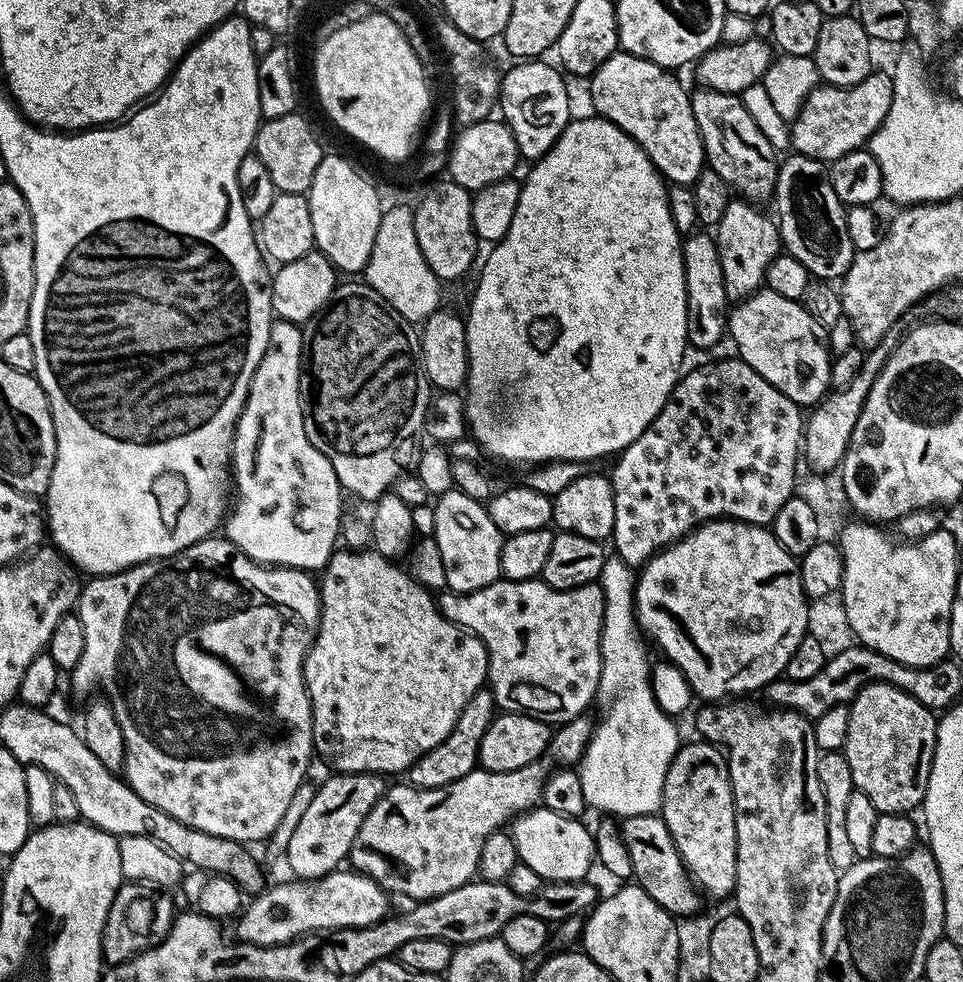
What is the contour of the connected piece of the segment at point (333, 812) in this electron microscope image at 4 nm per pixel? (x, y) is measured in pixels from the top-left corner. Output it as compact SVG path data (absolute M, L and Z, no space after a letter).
M346 772L332 774L324 785L317 787L314 802L310 802L306 814L302 814L302 822L298 822L298 830L294 830L288 843L286 859L293 877L309 882L320 880L349 859L354 838L358 838L358 830L362 830L362 822L366 822L366 814L374 810L385 794L384 780L383 775L371 772Z

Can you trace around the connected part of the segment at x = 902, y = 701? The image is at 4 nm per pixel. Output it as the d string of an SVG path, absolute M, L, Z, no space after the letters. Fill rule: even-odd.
M867 684L847 705L848 717L850 718L850 726L846 729L846 742L842 749L846 762L850 762L850 774L854 774L854 782L856 783L856 791L866 794L866 798L870 798L870 802L874 802L877 812L903 812L912 814L923 805L924 795L926 794L926 786L930 778L930 770L932 769L932 759L936 753L936 725L937 717L934 715L933 709L922 706L922 702L918 702L914 698L910 698L910 694L906 694L902 690L898 690L892 684Z

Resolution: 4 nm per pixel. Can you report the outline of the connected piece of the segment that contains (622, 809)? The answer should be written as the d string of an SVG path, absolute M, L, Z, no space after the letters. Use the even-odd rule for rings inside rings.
M612 554L607 557L600 571L598 581L604 599L602 630L600 631L600 687L599 695L613 696L612 705L604 712L604 717L592 729L592 737L580 759L578 771L582 782L582 794L588 808L597 808L600 814L612 818L625 816L650 816L661 811L664 803L664 783L670 762L676 757L682 737L676 729L677 721L667 716L654 702L650 659L644 649L645 637L636 620L636 578L637 573L622 558Z

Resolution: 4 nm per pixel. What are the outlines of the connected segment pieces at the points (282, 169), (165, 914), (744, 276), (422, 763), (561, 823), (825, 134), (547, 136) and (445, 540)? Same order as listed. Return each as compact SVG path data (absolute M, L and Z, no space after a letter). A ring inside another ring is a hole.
M294 111L282 118L264 120L256 131L254 154L262 166L266 166L277 193L305 195L314 182L314 170L318 170L318 162L322 162L326 155L326 148L320 145L315 130L308 125L307 118L300 115L299 111Z
M125 882L121 884L114 902L110 906L110 914L106 914L106 926L102 934L102 954L105 965L121 964L134 958L147 948L153 948L170 930L174 919L172 900L167 891L150 884Z
M732 198L715 221L718 258L722 262L722 278L729 301L739 302L761 291L766 284L770 262L781 255L780 229L777 221L769 213L768 216L757 205L743 198Z
M487 686L479 688L474 694L474 698L470 698L470 702L466 702L462 714L458 714L458 722L454 726L454 730L450 730L450 734L443 742L434 746L434 750L422 754L422 758L418 758L418 762L414 762L408 769L407 783L414 788L441 788L450 786L450 782L466 778L466 774L477 771L482 736L486 734L486 730L490 730L492 721L496 719L497 715L498 709L492 689Z
M537 806L513 819L510 824L510 831L512 837L514 838L514 842L518 846L518 854L520 855L520 863L525 864L526 866L530 866L530 870L535 870L535 872L543 878L546 882L580 882L585 879L584 876L588 871L591 870L592 864L594 868L594 861L596 860L596 837L594 835L593 829L591 827L588 828L584 825L585 821L583 819L574 817L574 816L563 816L562 814L554 814L554 810L550 810L549 808L543 806Z
M875 70L849 88L835 88L832 84L817 86L804 100L795 120L791 121L791 147L799 155L825 162L861 151L882 126L893 98L891 75Z
M528 58L513 63L516 65L500 78L498 112L508 125L510 134L514 134L521 157L528 162L541 160L552 149L554 142L558 142L574 116L572 104L568 101L568 84L563 80L565 77L561 69L556 66L551 68L544 62L540 58Z
M459 490L443 492L434 504L434 530L442 563L446 566L446 585L453 592L473 592L501 579L500 559L504 536L494 526L487 507Z

